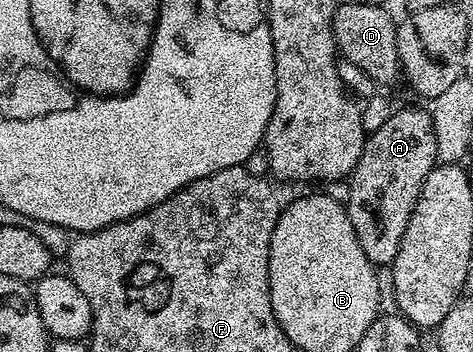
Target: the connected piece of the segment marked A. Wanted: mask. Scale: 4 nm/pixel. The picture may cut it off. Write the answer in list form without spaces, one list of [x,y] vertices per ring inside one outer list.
[[[420,107],[393,110],[390,121],[365,138],[362,157],[358,157],[358,165],[346,183],[346,206],[350,225],[358,233],[358,245],[362,245],[366,257],[377,268],[387,268],[398,257],[402,233],[406,233],[422,185],[437,163],[431,110],[423,111]]]

